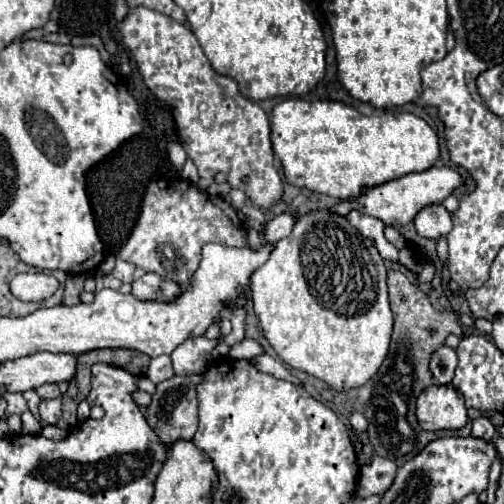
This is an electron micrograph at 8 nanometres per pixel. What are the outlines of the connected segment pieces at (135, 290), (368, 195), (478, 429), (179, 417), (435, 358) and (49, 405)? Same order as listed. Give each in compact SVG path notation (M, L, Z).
M146 273L138 281L132 283L132 295L140 301L176 301L176 297L182 293L182 287L174 281L168 281L166 277L160 277L156 273Z
M430 167L428 171L408 173L400 179L388 181L380 187L364 189L358 199L338 203L332 211L338 213L338 215L346 215L350 209L360 209L366 215L378 217L380 221L384 221L384 225L394 225L394 227L396 225L406 225L416 217L416 213L420 209L424 209L428 205L434 205L434 203L442 203L460 185L464 185L464 179L454 167Z
M478 417L478 419L474 419L472 421L472 435L474 437L482 437L482 439L486 439L486 441L492 441L494 439L494 435L496 435L496 427L494 427L494 423L490 421L490 417Z
M188 375L188 377L172 377L168 381L158 383L156 393L152 395L152 403L146 409L146 421L156 431L160 441L170 449L178 439L192 439L198 429L198 401L196 401L196 387L204 375Z
M440 347L430 359L430 371L440 385L448 385L452 381L456 365L458 365L458 357L456 351L450 347Z
M50 399L40 403L40 417L44 425L56 425L58 419L62 417L62 403L60 399Z

